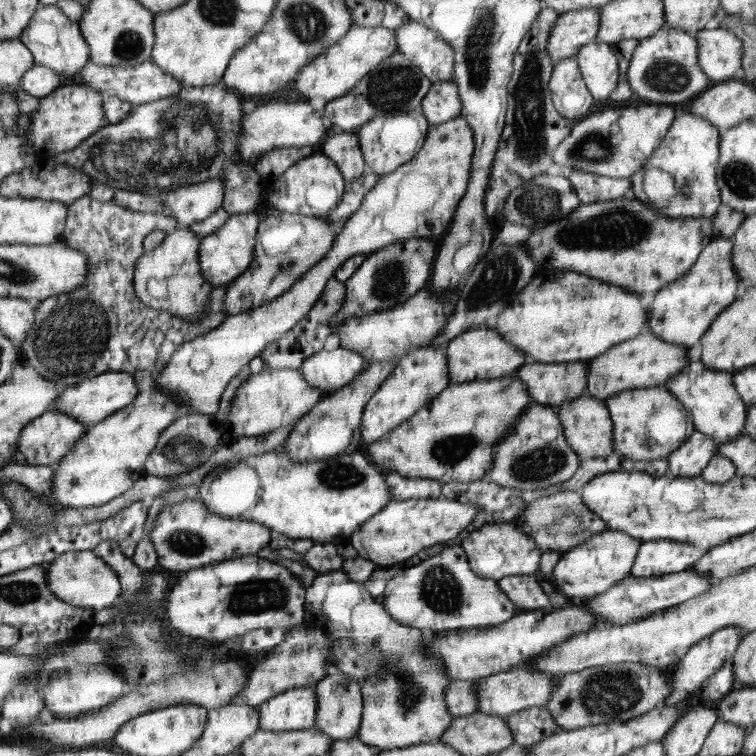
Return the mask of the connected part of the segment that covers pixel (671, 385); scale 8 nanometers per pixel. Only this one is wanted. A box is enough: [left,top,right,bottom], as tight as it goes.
[665,358,748,445]

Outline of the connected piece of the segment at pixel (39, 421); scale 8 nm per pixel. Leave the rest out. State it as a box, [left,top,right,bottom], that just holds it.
[15,409,89,466]

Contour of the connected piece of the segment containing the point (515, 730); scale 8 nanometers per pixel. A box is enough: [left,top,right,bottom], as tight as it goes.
[505,706,560,747]

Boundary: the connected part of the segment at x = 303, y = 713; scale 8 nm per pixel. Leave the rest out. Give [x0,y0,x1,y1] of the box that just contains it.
[259,687,318,733]

